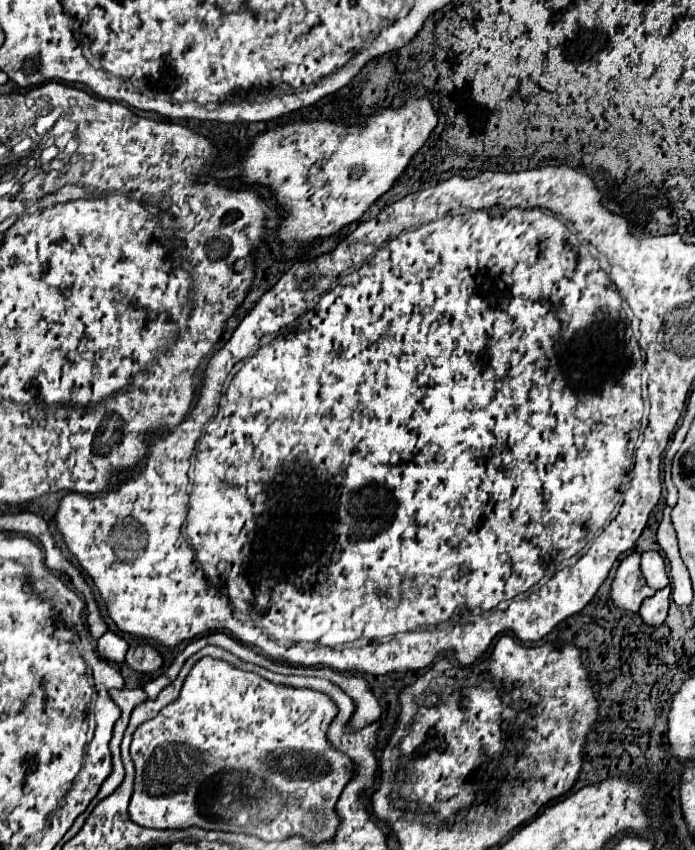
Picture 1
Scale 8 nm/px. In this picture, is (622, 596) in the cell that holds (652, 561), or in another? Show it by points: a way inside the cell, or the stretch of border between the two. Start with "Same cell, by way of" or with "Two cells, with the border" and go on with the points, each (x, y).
Two cells, with the border (642, 554), (640, 563), (641, 572), (643, 573), (643, 576), (645, 577), (647, 584), (655, 591)

